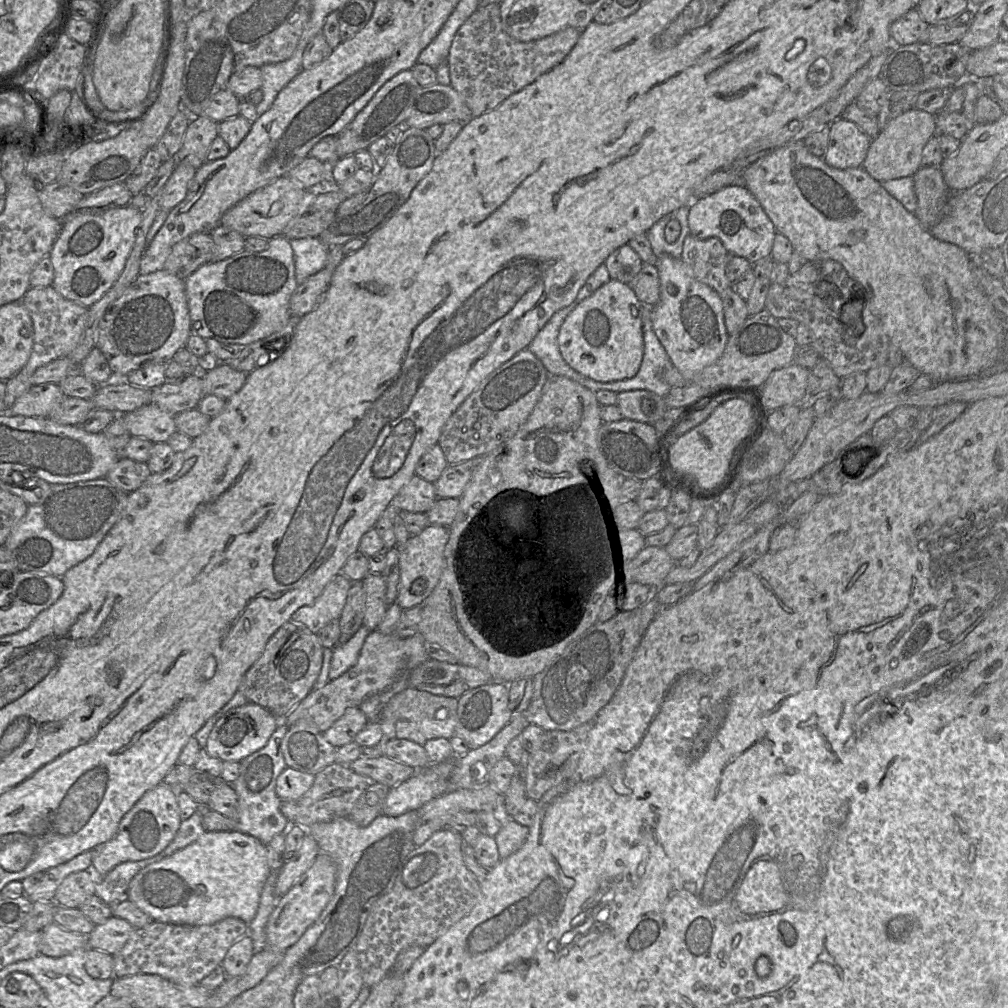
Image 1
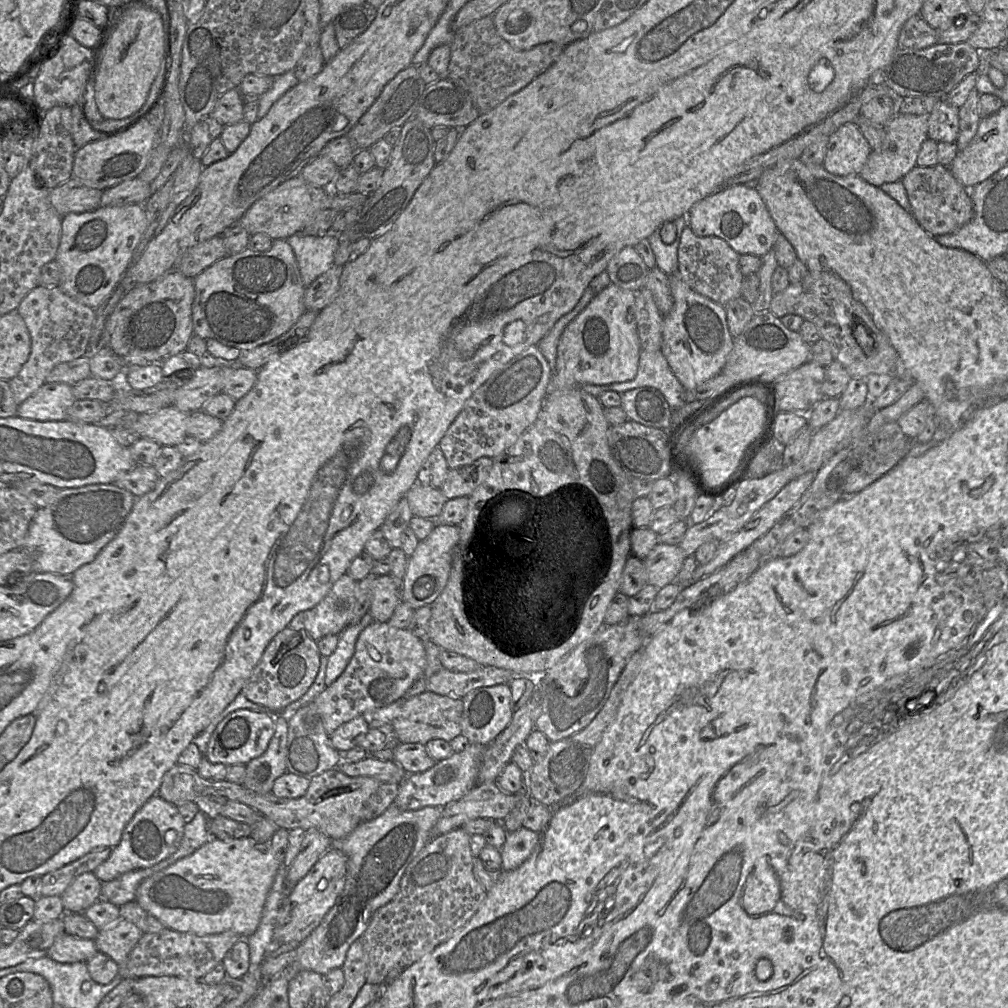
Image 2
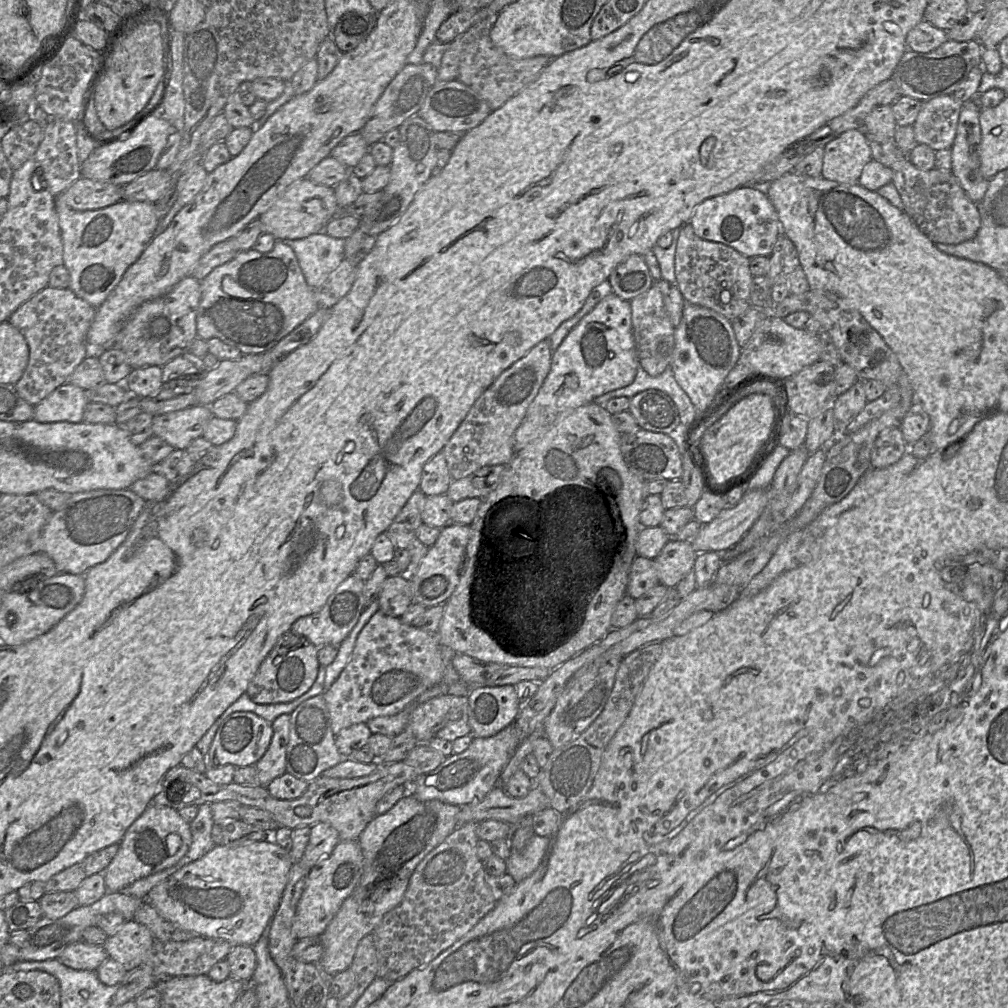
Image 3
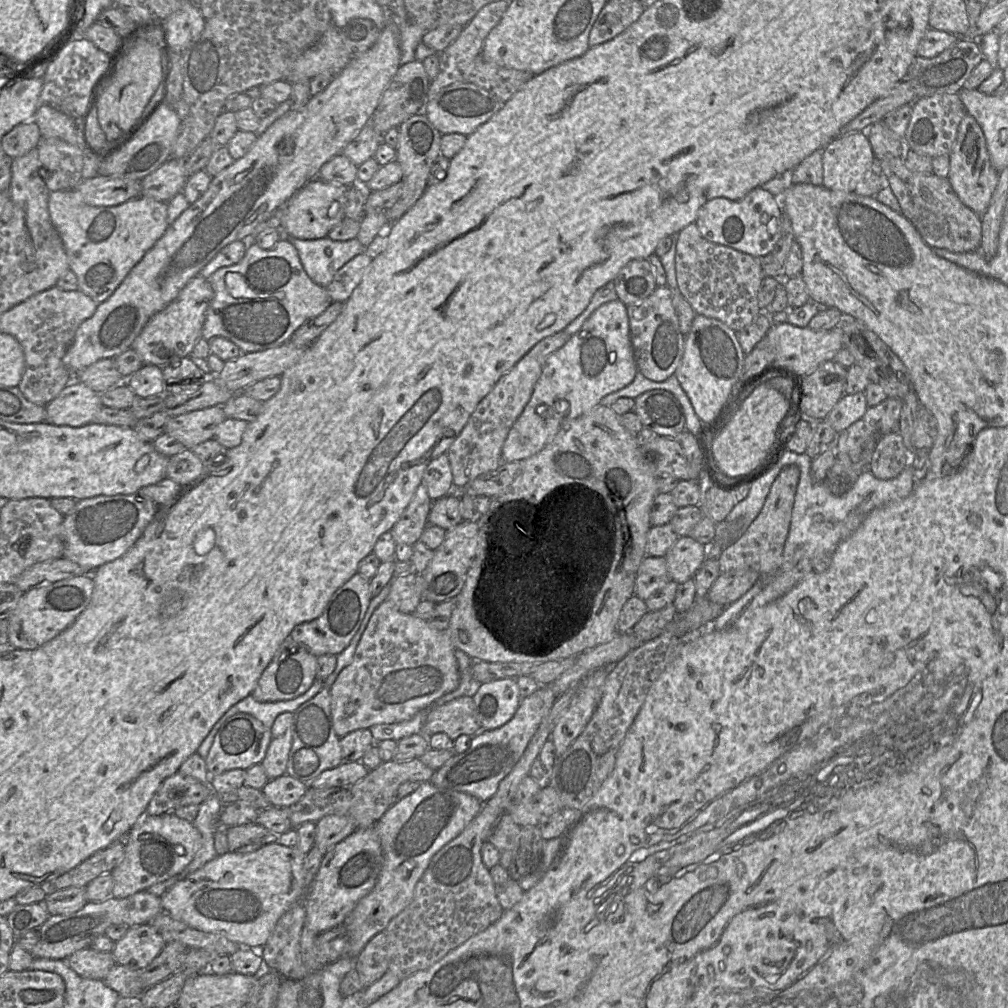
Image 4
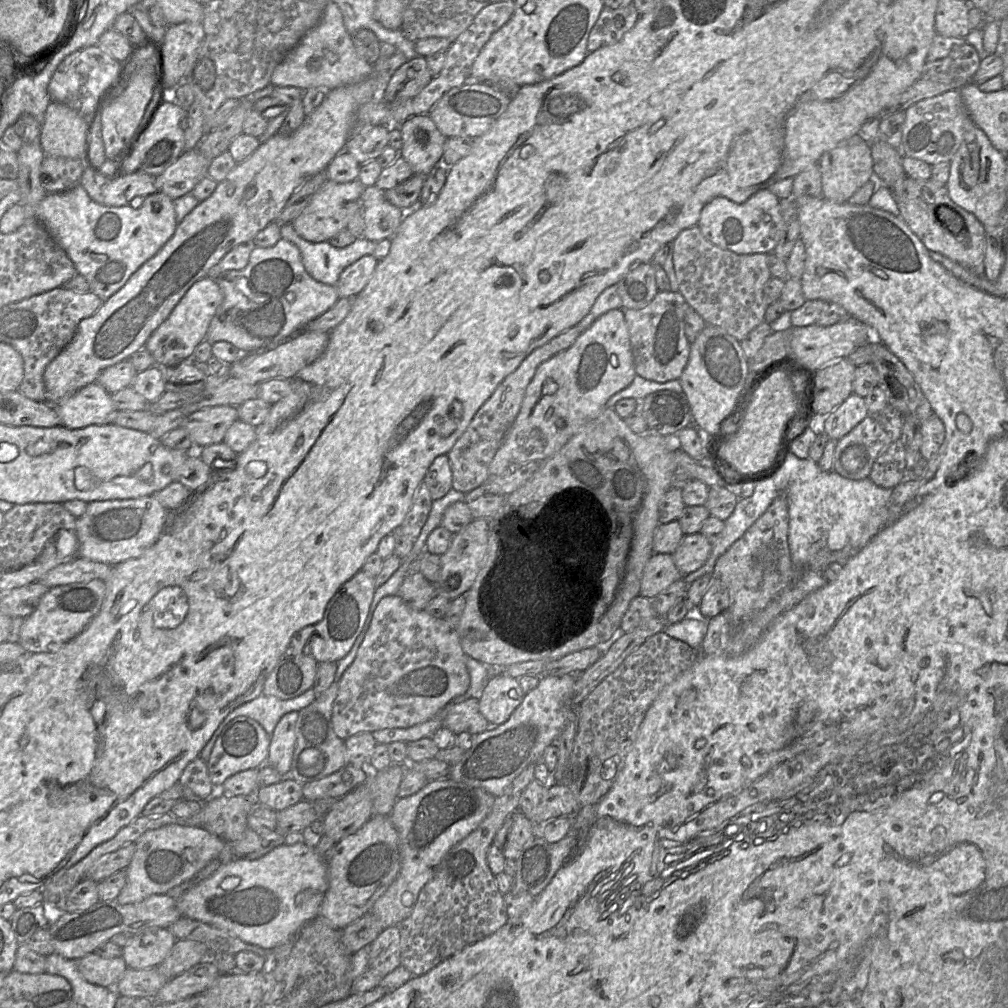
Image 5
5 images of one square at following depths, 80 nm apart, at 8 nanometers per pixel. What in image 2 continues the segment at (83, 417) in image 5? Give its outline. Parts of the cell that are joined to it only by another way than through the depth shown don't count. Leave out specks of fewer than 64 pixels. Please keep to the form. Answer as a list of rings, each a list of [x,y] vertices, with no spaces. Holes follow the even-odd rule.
[[[49,382],[19,404],[17,415],[38,421],[68,419],[68,410],[75,402],[72,387],[65,383]]]

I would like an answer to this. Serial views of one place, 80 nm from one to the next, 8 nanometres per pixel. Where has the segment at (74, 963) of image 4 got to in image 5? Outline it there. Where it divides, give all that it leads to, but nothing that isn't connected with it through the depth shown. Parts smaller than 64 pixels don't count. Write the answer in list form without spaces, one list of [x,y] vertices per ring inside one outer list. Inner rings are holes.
[[[95,952],[87,954],[80,959],[77,959],[76,964],[80,974],[87,982],[103,987],[114,987],[115,991],[117,983],[121,979],[125,971],[128,969],[122,957],[102,958]]]

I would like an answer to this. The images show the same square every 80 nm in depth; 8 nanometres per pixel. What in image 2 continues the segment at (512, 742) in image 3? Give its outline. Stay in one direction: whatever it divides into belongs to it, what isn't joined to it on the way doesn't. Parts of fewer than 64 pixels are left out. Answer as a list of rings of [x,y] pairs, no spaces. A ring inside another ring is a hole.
[[[470,744],[464,751],[453,752],[424,772],[407,774],[398,784],[398,794],[393,804],[401,810],[419,810],[428,806],[442,808],[460,799],[478,784],[478,773],[487,746]]]

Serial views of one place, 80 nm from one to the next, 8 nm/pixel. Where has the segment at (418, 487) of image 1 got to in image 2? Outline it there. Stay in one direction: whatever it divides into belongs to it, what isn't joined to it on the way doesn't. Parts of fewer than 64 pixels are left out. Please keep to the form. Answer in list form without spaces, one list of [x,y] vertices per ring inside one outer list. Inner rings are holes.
[[[420,483],[414,484],[406,493],[405,498],[413,516],[425,519],[437,518],[448,500],[440,489]]]

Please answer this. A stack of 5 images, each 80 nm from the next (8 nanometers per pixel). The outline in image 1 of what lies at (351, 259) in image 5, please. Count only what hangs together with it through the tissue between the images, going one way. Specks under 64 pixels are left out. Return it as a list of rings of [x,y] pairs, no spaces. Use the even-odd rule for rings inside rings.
[[[319,237],[288,240],[294,254],[295,277],[298,285],[326,267],[329,246]]]

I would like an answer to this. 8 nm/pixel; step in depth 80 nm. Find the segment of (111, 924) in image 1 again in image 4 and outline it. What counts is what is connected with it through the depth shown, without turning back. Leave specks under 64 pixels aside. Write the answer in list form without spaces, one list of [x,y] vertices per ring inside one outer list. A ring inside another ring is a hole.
[[[150,924],[128,927],[122,939],[115,942],[111,951],[116,963],[131,969],[143,969],[166,946],[162,936]]]

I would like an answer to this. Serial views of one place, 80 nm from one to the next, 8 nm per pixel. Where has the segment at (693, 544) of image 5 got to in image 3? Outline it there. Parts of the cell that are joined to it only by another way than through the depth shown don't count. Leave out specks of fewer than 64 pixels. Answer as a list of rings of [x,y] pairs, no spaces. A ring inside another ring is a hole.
[[[669,540],[654,559],[659,584],[676,587],[694,567],[697,553],[689,541]]]

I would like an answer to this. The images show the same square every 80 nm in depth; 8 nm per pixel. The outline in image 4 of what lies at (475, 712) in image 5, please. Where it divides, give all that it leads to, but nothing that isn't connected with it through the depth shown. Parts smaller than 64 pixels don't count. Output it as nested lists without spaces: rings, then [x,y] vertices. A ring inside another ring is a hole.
[[[462,696],[440,706],[432,705],[428,709],[422,734],[429,737],[444,733],[454,741],[460,735],[474,736],[481,730],[473,698]]]

